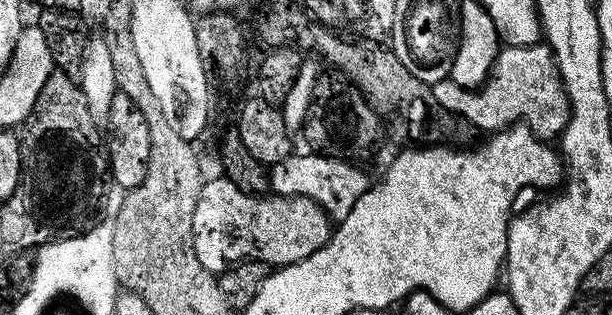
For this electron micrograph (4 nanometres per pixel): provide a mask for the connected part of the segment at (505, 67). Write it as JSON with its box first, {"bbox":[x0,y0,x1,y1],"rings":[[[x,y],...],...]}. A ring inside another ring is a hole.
{"bbox":[431,45,571,139],"rings":[[[509,45],[500,48],[486,81],[478,89],[466,89],[450,79],[431,86],[441,107],[469,119],[476,130],[498,131],[522,123],[544,139],[558,138],[571,118],[571,104],[550,45]]]}

